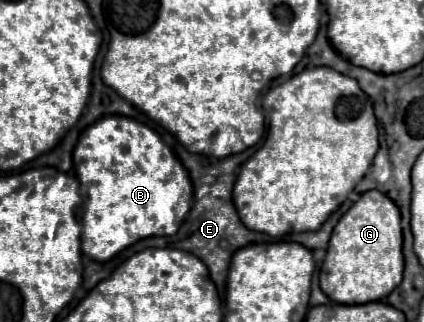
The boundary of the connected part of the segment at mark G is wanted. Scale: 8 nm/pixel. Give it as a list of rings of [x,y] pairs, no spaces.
[[[367,191],[339,219],[319,273],[323,293],[343,305],[361,305],[385,299],[403,279],[401,215],[397,205],[381,191]]]

